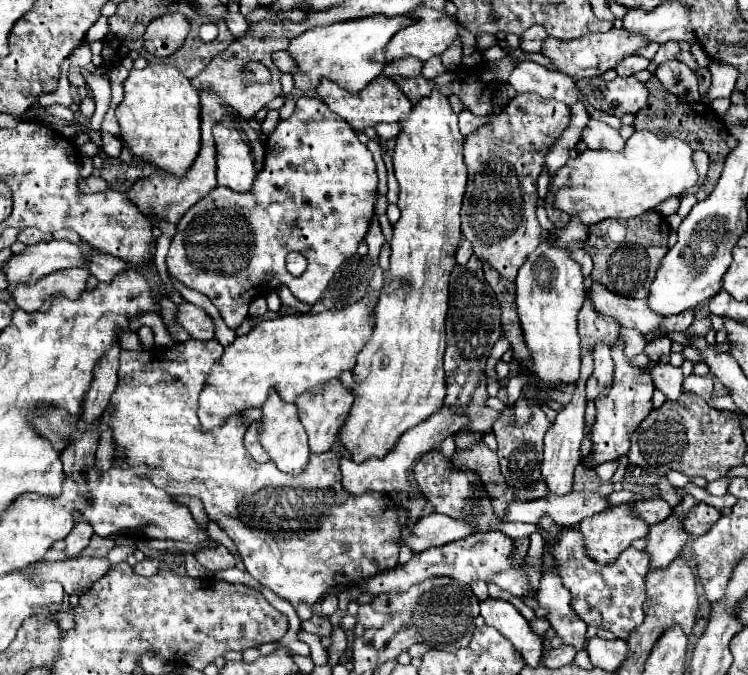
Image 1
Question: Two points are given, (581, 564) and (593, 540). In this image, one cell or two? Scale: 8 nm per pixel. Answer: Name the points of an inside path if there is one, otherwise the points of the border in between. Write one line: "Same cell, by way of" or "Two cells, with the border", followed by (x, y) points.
Two cells, with the border (579, 530), (582, 533), (582, 540), (584, 541), (584, 548), (586, 549), (588, 558), (595, 560), (598, 564), (601, 565), (608, 565), (614, 562)

